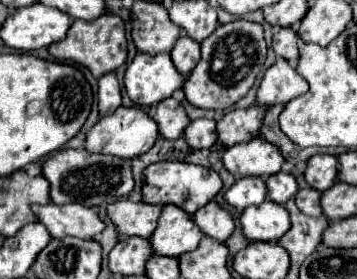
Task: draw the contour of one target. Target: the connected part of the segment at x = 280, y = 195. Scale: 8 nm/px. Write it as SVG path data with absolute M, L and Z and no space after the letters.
M280 172L280 174L274 174L274 176L266 178L266 188L268 188L266 198L270 198L276 204L286 204L296 194L298 184L296 184L292 174Z

